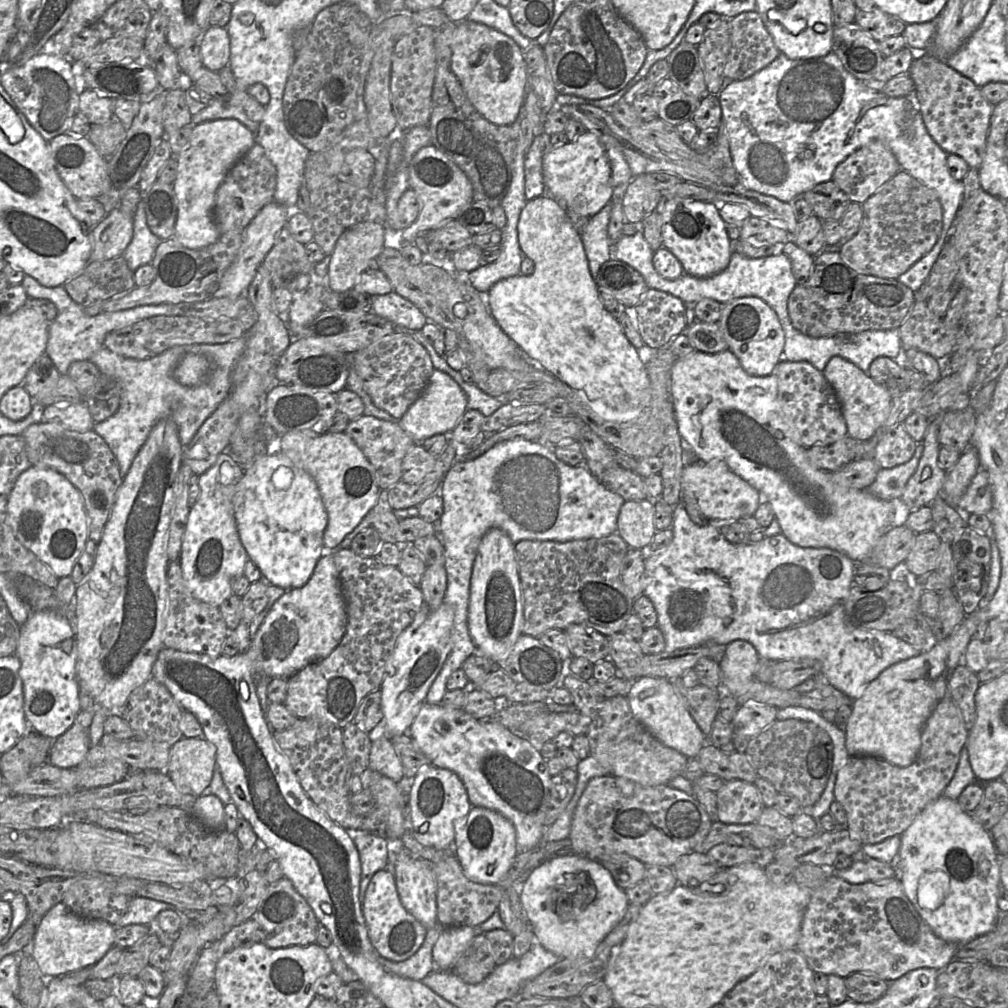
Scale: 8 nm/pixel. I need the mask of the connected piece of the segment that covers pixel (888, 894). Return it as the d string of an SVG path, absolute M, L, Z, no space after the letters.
M830 874L823 885L812 889L796 950L804 956L813 972L844 979L852 973L861 972L892 982L917 968L929 967L941 971L955 959L959 946L941 939L933 932L906 896L897 876L880 882L851 884Z

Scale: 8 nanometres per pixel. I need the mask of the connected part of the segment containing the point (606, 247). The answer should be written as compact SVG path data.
M608 203L596 215L590 217L589 222L581 233L589 270L595 281L604 263L609 260L617 260L610 257L611 244L608 238L608 225L611 210L611 203Z

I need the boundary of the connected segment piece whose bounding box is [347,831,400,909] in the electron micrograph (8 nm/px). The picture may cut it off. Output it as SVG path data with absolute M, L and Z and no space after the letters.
M347 831L358 850L361 863L361 878L359 899L362 909L362 901L373 875L387 868L388 851L399 841L388 840L367 831Z

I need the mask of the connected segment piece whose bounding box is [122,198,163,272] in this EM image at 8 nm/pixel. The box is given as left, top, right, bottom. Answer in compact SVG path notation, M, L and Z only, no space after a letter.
M143 198L138 203L133 222L133 237L122 256L128 267L135 272L140 266L152 263L156 249L163 240L149 229Z

